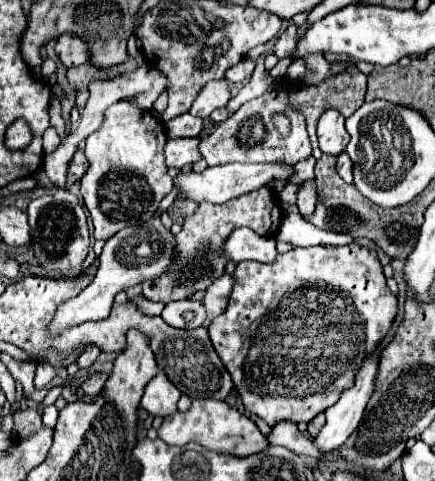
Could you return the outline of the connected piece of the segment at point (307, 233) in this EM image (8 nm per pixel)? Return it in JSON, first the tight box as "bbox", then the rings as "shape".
{"bbox":[274,213,354,247],"shape":[[[300,213],[286,215],[274,237],[278,241],[286,241],[286,243],[300,245],[300,247],[308,247],[308,245],[346,245],[346,243],[354,241],[352,235],[336,235],[336,233],[330,233],[330,231],[316,229],[308,221],[300,219]]]}

